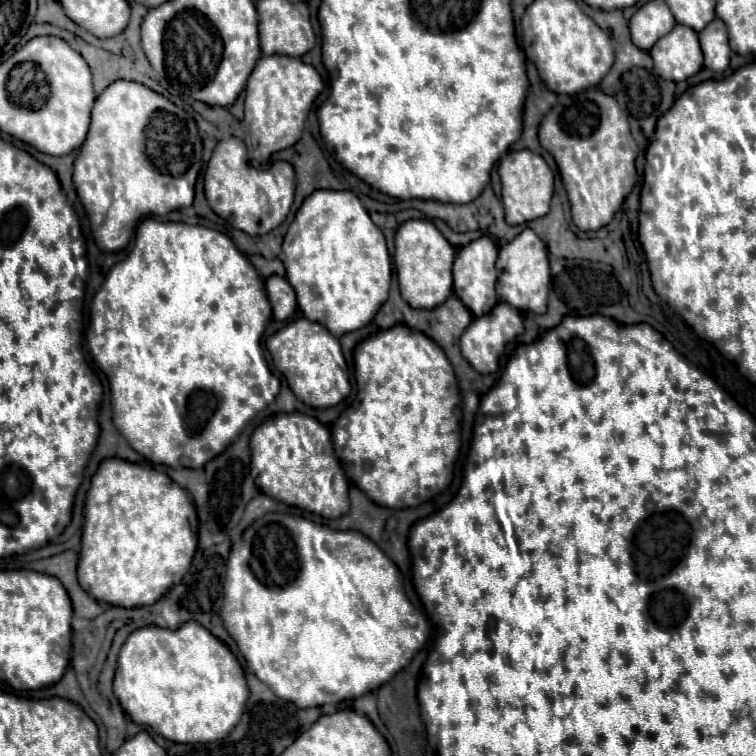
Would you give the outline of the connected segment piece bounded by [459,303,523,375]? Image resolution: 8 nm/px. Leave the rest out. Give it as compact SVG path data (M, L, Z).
M497 303L493 307L491 313L483 315L483 317L475 317L471 321L471 325L467 327L467 331L461 335L459 345L461 345L461 353L463 357L473 365L473 369L477 369L479 373L493 373L499 367L499 357L505 351L505 345L515 339L517 335L523 333L523 319L521 313L507 305L507 303Z

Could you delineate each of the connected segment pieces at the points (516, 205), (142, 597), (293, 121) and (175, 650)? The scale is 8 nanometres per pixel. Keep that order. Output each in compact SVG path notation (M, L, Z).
M529 149L507 153L505 157L501 157L499 177L503 185L505 219L509 225L523 225L549 213L549 203L555 187L553 187L553 173L541 155L535 155Z
M105 459L85 499L79 585L109 605L153 605L189 571L197 547L195 525L197 513L189 493L165 473L123 459Z
M287 55L261 57L247 81L243 119L253 139L255 151L263 157L269 157L271 153L293 147L301 139L309 109L323 90L324 83L319 73L301 59L291 59Z
M187 621L175 631L163 627L143 627L133 631L119 653L113 693L125 713L129 713L131 721L151 727L161 737L175 743L211 743L227 737L239 723L249 697L249 687L237 657L227 645L197 621Z

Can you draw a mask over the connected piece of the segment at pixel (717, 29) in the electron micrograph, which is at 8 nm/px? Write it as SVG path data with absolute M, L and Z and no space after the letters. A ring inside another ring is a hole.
M721 19L711 21L701 33L699 33L701 49L705 55L705 67L711 71L725 71L729 67L731 47L727 43L727 27Z

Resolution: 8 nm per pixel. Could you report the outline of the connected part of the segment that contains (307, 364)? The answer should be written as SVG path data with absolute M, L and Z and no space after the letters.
M299 317L281 331L277 331L273 337L269 337L267 349L273 357L275 369L285 375L291 391L305 405L315 409L325 409L337 405L349 395L351 384L348 366L340 342L323 325Z

